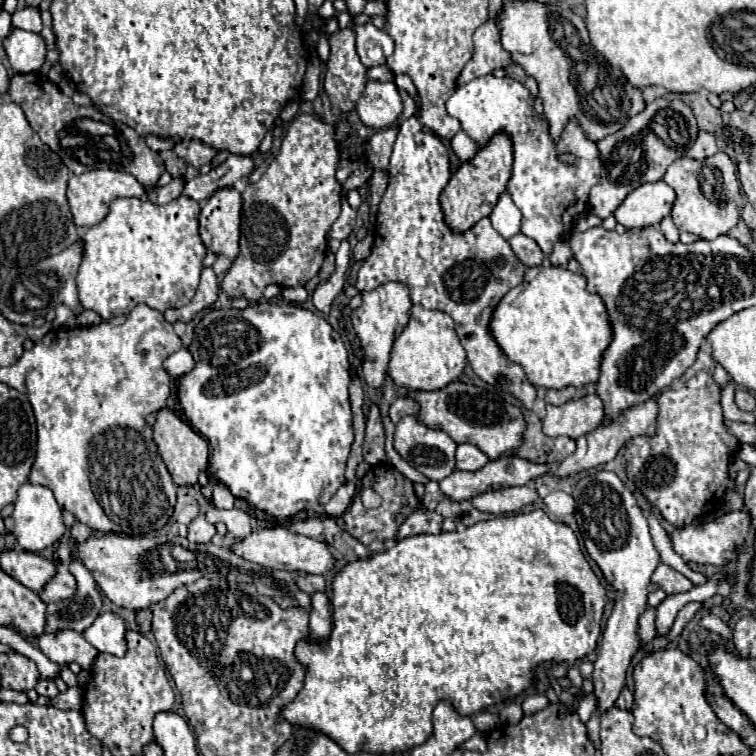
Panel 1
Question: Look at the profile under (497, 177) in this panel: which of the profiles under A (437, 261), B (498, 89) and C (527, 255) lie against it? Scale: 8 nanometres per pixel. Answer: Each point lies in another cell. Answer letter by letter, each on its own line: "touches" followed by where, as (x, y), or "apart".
A: touches (443, 214)
B: touches (512, 152)
C: apart

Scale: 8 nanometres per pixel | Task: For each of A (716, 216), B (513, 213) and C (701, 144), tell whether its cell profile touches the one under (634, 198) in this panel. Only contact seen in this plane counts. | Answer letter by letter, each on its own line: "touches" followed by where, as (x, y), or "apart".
A: touches (673, 191)
B: apart
C: apart

